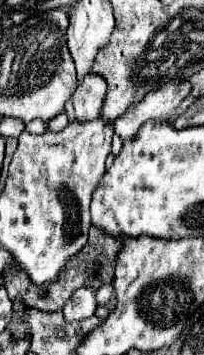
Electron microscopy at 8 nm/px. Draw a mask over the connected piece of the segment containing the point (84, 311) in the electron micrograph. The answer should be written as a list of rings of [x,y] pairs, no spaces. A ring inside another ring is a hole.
[[[87,287],[87,289],[79,289],[71,295],[71,301],[65,305],[63,315],[67,319],[67,323],[73,321],[81,321],[87,319],[95,313],[97,309],[97,301],[95,301],[95,289]]]

